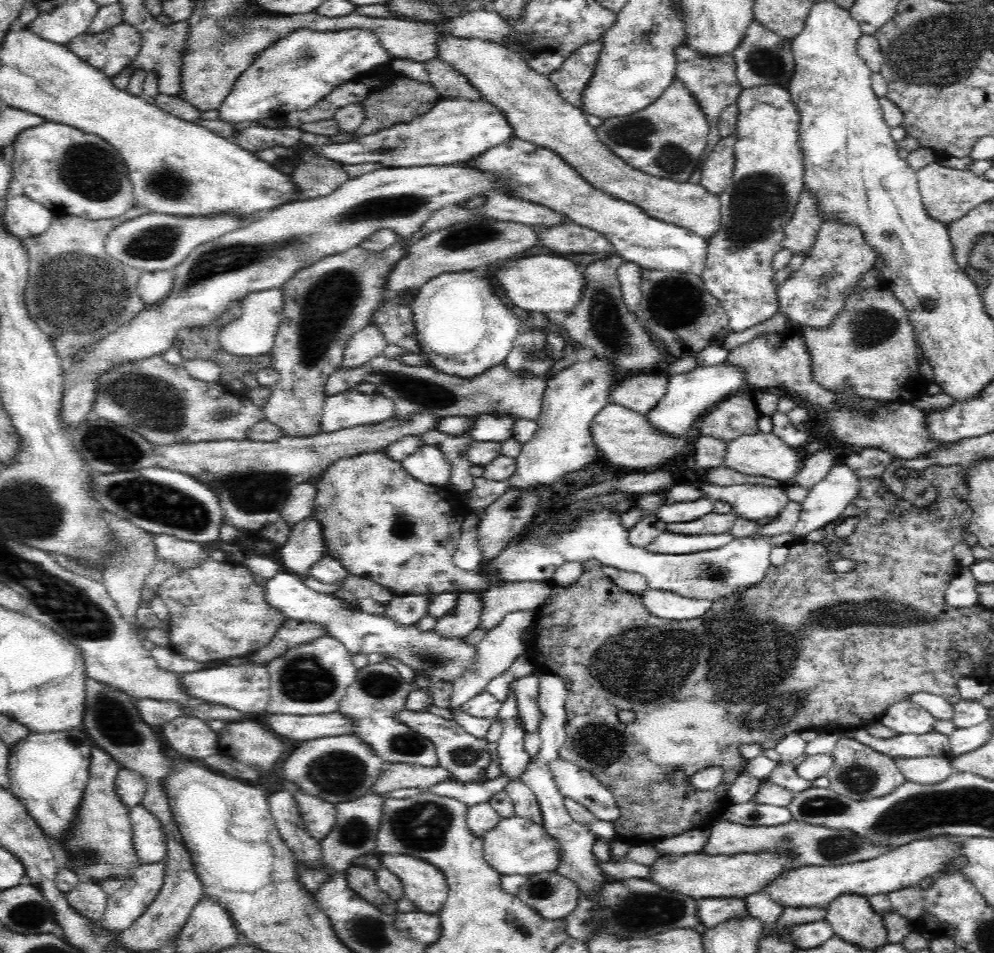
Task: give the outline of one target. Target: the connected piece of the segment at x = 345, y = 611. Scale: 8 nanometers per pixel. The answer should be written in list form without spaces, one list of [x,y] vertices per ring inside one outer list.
[[[278,572],[276,576],[267,580],[264,589],[266,589],[266,601],[282,611],[286,620],[320,624],[329,636],[342,642],[353,656],[380,653],[385,659],[400,660],[417,674],[425,674],[434,682],[444,681],[450,685],[454,684],[460,674],[470,671],[479,660],[477,646],[474,644],[466,644],[461,638],[445,638],[435,629],[424,632],[418,628],[418,623],[401,626],[385,614],[370,614],[358,607],[352,607],[348,601],[310,589],[305,581],[294,573]]]

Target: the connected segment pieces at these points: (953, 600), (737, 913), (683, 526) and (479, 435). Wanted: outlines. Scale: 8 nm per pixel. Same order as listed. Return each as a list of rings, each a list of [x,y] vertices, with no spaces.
[[[961,567],[956,578],[948,585],[944,601],[952,608],[970,608],[978,604],[978,580],[972,574],[970,567]]]
[[[704,898],[697,902],[700,922],[707,928],[718,926],[728,918],[744,918],[749,914],[745,898]]]
[[[733,510],[726,514],[712,511],[698,520],[667,523],[666,530],[676,534],[726,534],[731,532],[736,518],[737,514]]]
[[[482,412],[474,416],[466,416],[469,420],[475,422],[472,429],[464,432],[470,435],[475,441],[496,441],[504,442],[513,437],[514,424],[516,419],[509,414],[492,414],[491,412]]]

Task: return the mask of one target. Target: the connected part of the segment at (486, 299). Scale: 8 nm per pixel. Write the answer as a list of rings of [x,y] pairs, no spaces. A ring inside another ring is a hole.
[[[470,270],[448,272],[419,289],[411,307],[428,367],[450,376],[474,378],[505,362],[514,339],[521,334],[521,320],[496,296],[490,279],[490,275],[475,276]]]

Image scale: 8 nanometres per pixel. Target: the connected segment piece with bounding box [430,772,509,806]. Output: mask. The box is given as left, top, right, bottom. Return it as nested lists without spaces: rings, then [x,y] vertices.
[[[502,772],[498,778],[483,783],[462,784],[450,778],[450,780],[438,782],[430,790],[438,796],[455,798],[464,804],[474,806],[480,802],[488,802],[492,794],[502,792],[508,783],[509,778]]]

